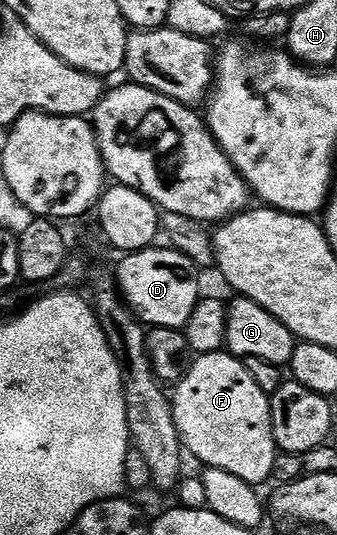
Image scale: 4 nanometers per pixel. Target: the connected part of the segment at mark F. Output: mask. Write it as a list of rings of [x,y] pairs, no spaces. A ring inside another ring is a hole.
[[[230,352],[198,355],[174,390],[173,416],[179,440],[190,457],[192,454],[197,461],[204,462],[204,467],[233,472],[233,476],[241,476],[241,480],[252,484],[260,484],[274,475],[277,447],[273,436],[271,399],[247,371],[244,359],[236,358]]]

